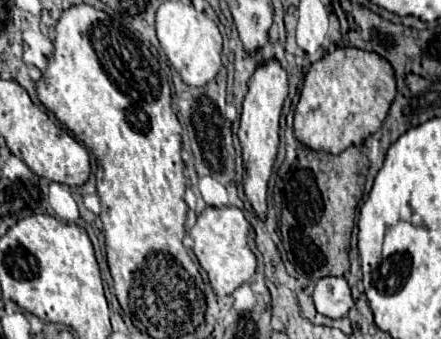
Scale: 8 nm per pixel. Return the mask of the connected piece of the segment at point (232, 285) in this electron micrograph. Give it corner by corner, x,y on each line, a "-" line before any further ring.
209,206
197,216
197,224
189,232
189,236
193,238
193,252
195,252
201,268
207,272
213,290
219,296
227,296
227,294
235,292
241,284
245,284
255,274
257,260
247,244
249,228
251,226
239,208

